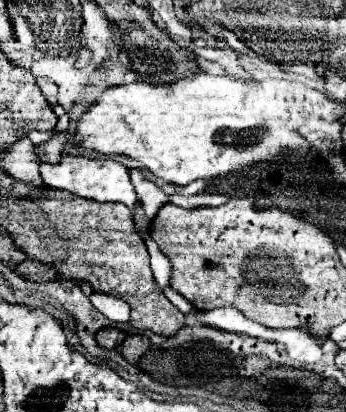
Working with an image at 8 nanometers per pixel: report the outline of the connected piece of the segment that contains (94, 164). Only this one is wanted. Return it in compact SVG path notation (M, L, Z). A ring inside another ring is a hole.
M63 154L59 164L39 164L39 172L47 186L53 186L59 190L69 190L71 194L75 194L79 198L91 198L97 202L123 202L129 208L133 208L133 204L137 200L137 194L129 180L127 168L115 160Z

